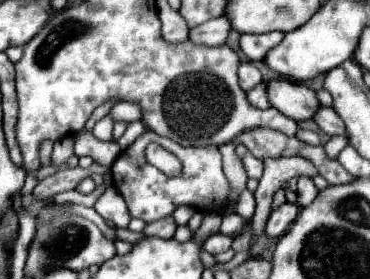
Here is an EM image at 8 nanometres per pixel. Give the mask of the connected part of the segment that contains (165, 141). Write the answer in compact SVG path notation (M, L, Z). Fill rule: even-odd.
M146 130L132 146L122 150L110 172L112 172L112 184L124 196L130 216L140 218L144 222L166 218L182 204L192 206L200 212L220 212L226 206L226 198L230 192L230 184L222 172L222 156L216 146L180 146L170 138L154 134L152 130ZM150 142L156 142L178 156L178 160L184 166L180 176L170 178L146 162L144 150Z

